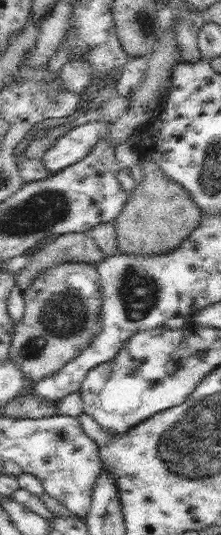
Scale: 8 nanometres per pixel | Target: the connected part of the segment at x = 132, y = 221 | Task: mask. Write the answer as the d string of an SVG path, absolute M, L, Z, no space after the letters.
M144 157L141 165L145 173L144 179L136 185L126 209L123 210L117 220L120 250L127 254L167 255L171 251L175 251L177 247L181 247L183 242L191 236L191 233L199 228L199 225L203 222L205 212L203 207L195 201L191 191L181 182L175 181L175 178L168 176L155 159Z

